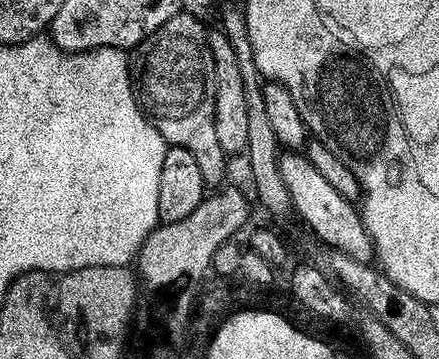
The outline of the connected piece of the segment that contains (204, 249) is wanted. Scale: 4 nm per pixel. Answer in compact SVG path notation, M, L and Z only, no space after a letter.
M234 192L213 197L207 201L202 200L183 220L149 231L148 236L144 238L145 244L141 246L141 251L137 256L137 265L144 269L147 280L160 284L177 280L192 280L200 286L213 252L228 237L233 237L243 231L241 208L239 208L241 198L241 194Z

